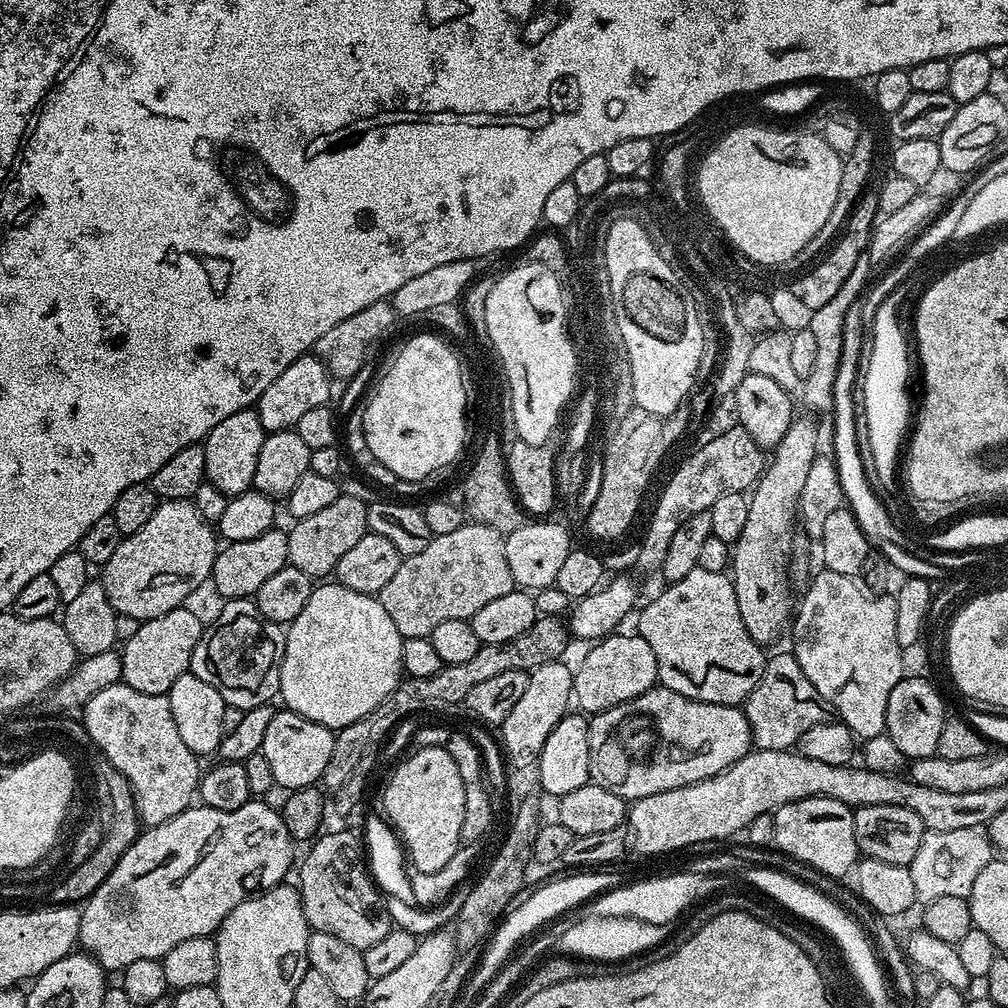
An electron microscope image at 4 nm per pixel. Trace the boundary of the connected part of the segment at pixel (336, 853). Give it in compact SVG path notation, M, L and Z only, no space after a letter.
M326 832L311 845L313 848L305 854L304 861L301 864L299 861L298 864L298 872L300 868L298 887L302 898L302 910L308 919L308 927L313 932L335 934L337 938L342 938L342 942L350 942L350 946L355 948L361 950L369 948L374 946L374 942L386 938L388 931L394 927L391 916L387 912L385 897L372 879L361 839L350 832Z

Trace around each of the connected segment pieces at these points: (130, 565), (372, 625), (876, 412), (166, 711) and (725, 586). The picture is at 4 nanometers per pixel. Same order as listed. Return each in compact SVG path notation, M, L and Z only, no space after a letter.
M160 500L154 510L154 518L150 518L142 530L134 530L134 534L123 537L110 562L102 566L102 583L110 606L117 614L138 618L141 622L181 607L187 596L194 595L203 584L209 583L218 551L216 540L217 529L209 520L202 518L202 514L198 514L192 500Z
M324 582L321 584L324 584L321 588L320 585L313 587L306 606L302 606L302 614L298 614L298 618L294 618L291 624L287 625L278 696L281 701L284 699L283 707L287 711L296 712L302 718L310 718L310 722L318 722L327 728L339 730L350 726L350 722L358 722L358 718L366 718L366 714L370 714L370 710L374 710L379 704L383 704L388 699L389 694L400 684L404 676L402 646L405 639L398 634L398 626L394 626L394 622L390 622L390 614L386 614L386 610L380 605L376 596L358 594L358 590L350 590L346 586L335 582Z
M903 287L894 289L882 302L882 306L878 307L873 326L870 329L871 335L875 339L875 347L871 351L870 366L867 367L865 376L865 412L867 429L870 430L870 451L874 454L874 466L879 468L877 474L880 479L880 488L884 490L892 488L896 484L895 474L882 469L884 460L894 460L899 454L901 457L902 449L906 444L906 433L910 428L910 416L908 420L908 348L910 352L910 340L909 337L908 340L904 337L904 328L900 325L899 314L896 313L896 307L899 306L904 291Z
M126 683L106 686L86 702L82 723L102 755L128 780L141 825L153 828L193 807L198 796L201 761L182 742L167 695L142 694Z
M695 568L686 574L686 578L673 580L667 587L661 596L654 597L644 609L639 609L638 635L646 638L650 650L654 650L654 662L658 662L656 679L659 687L669 688L674 690L674 694L682 694L698 702L743 705L762 678L766 652L754 642L754 638L750 638L742 622L742 614L738 614L738 598L734 594L731 575L727 571Z

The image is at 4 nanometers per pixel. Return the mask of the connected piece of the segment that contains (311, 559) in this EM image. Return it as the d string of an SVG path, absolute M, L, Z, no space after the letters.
M341 495L334 498L331 506L295 521L287 529L286 554L291 567L302 570L302 574L313 578L328 578L335 573L338 561L368 532L368 504Z

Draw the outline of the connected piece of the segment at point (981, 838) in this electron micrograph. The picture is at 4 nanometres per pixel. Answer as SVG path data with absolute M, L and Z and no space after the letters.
M975 828L946 830L945 832L925 831L910 865L910 878L914 878L917 901L927 902L947 896L967 897L974 886L974 878L994 858L994 849L985 833Z

